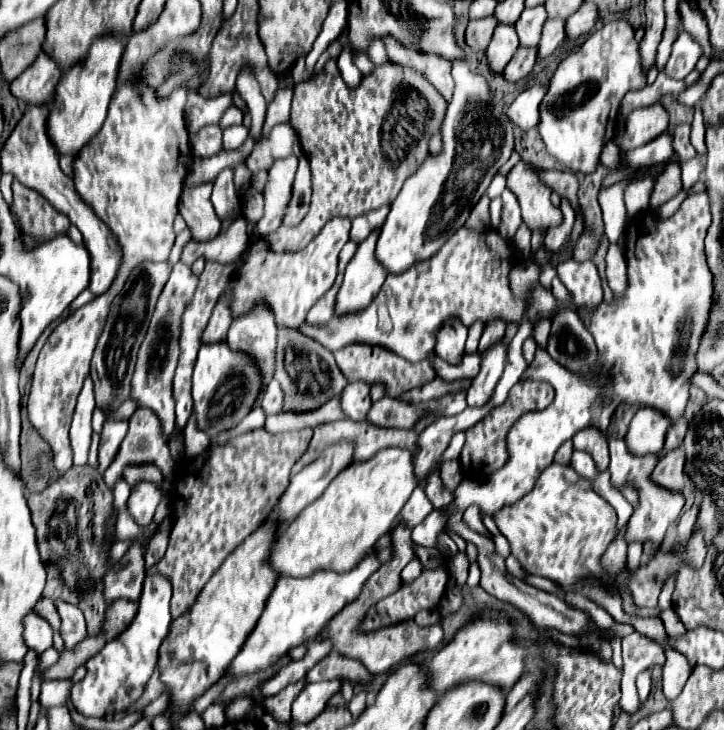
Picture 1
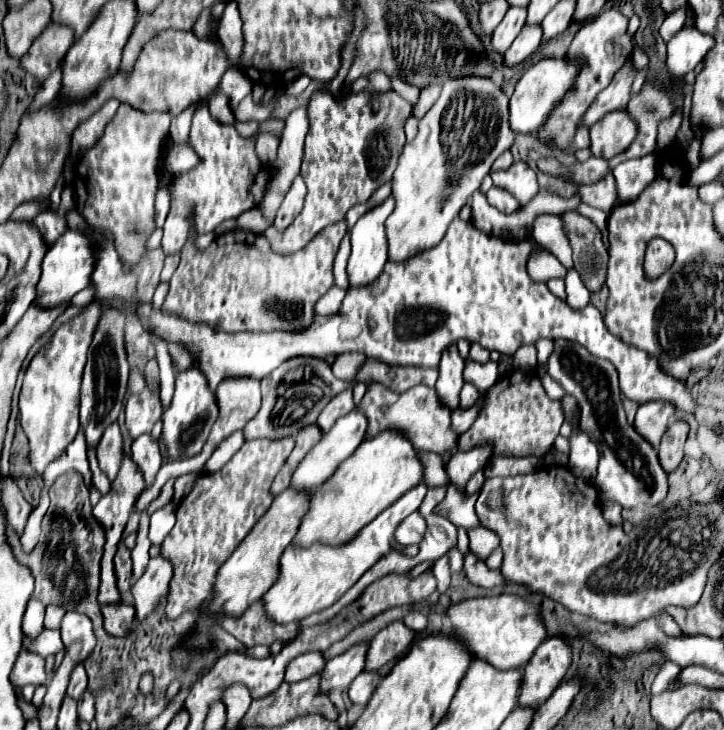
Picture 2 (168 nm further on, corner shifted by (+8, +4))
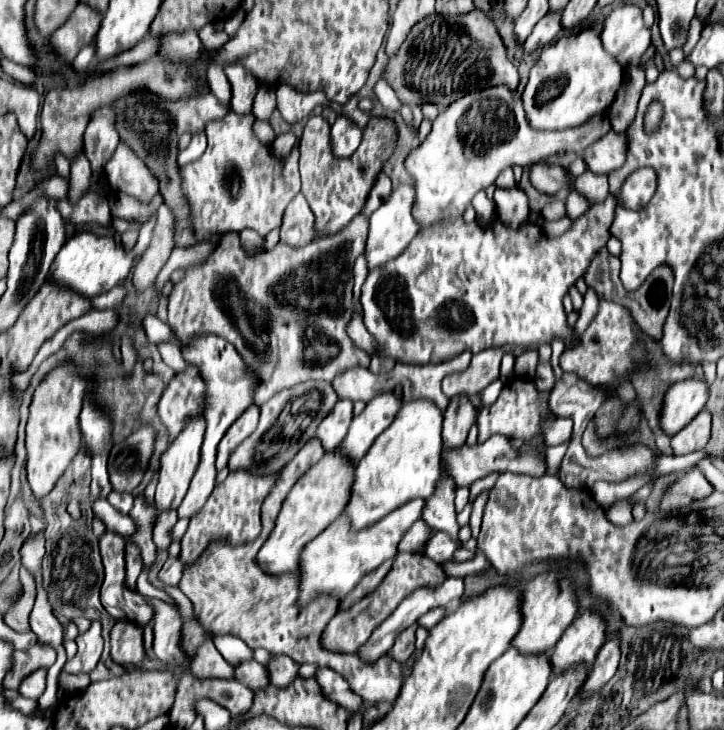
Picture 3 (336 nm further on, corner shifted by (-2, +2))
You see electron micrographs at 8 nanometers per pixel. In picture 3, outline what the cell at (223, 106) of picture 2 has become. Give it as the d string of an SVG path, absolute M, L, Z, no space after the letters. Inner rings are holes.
M212 65L212 67L208 69L208 85L210 85L210 91L218 97L218 101L220 101L224 107L230 107L232 87L230 87L230 81L228 81L228 77L224 75L224 69L222 69L222 67Z

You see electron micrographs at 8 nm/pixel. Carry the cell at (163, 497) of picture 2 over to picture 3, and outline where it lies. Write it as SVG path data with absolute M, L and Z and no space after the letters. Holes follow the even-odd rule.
M166 509L160 513L160 517L156 519L156 525L154 525L154 543L158 549L168 549L170 545L170 529L172 525L176 523L178 515L174 509Z

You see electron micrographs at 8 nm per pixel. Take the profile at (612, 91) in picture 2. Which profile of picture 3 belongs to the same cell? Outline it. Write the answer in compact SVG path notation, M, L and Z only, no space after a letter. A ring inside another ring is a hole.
M506 85L488 87L450 103L432 123L428 137L408 153L406 171L414 177L416 201L412 207L420 231L434 223L460 219L474 195L490 187L500 171L512 165L538 163L556 153L582 153L590 143L610 131L604 113L592 115L580 127L564 131L534 131L524 115L522 101Z

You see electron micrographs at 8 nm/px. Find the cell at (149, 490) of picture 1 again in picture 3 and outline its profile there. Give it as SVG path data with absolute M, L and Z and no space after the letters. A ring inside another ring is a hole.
M143 568L137 579L137 591L145 597L156 598L174 604L174 600L164 591L154 587L148 580L149 569Z

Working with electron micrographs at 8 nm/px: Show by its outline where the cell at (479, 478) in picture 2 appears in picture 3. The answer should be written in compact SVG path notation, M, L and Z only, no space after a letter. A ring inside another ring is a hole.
M426 399L406 403L392 425L374 441L370 451L354 467L354 485L350 499L342 511L350 519L352 529L364 529L378 523L390 511L408 503L410 499L428 499L444 477L440 465L442 447L442 411Z

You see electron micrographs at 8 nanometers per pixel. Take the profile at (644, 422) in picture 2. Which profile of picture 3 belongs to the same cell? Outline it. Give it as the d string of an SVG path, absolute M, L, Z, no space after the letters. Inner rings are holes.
M686 379L674 383L662 401L660 411L660 429L674 437L680 429L684 429L702 409L708 399L708 385L696 379Z

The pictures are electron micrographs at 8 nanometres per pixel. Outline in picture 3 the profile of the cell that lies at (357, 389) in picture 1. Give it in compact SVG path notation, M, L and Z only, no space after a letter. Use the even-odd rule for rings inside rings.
M342 399L336 403L334 411L330 411L330 415L326 415L326 419L318 425L316 437L322 441L326 451L334 451L342 437L348 431L348 425L352 421L352 401L350 399Z

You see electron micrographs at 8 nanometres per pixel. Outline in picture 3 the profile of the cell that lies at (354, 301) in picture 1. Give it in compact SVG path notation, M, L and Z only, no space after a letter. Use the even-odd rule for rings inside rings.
M398 185L394 187L392 195L370 215L370 231L368 231L368 241L366 241L366 261L368 269L382 267L386 261L396 259L416 237L418 233L418 223L412 217L412 203L414 203L414 187L412 185Z

